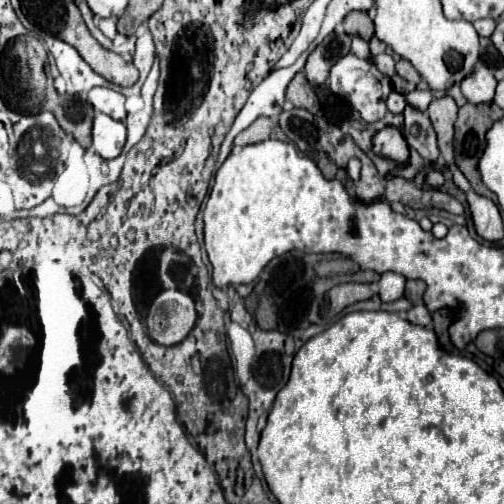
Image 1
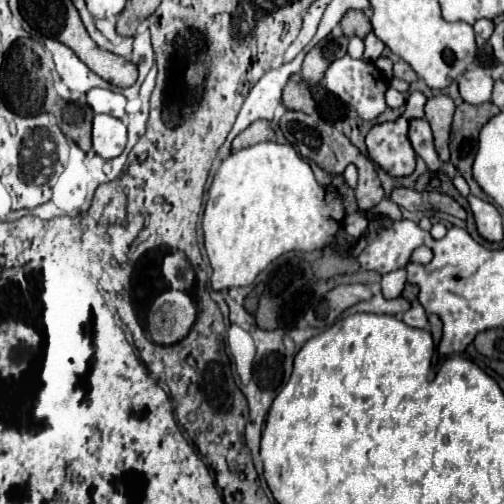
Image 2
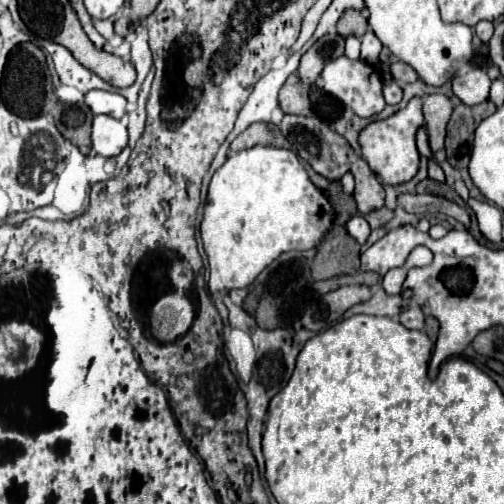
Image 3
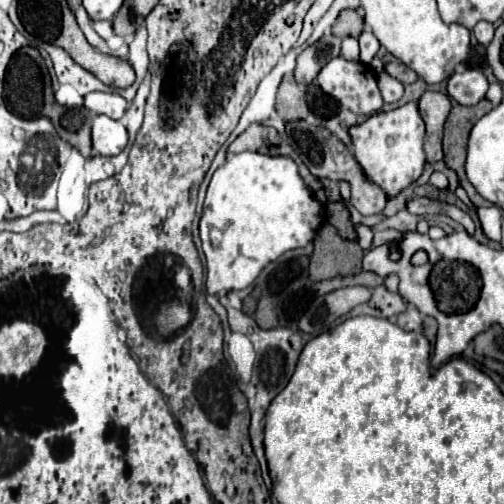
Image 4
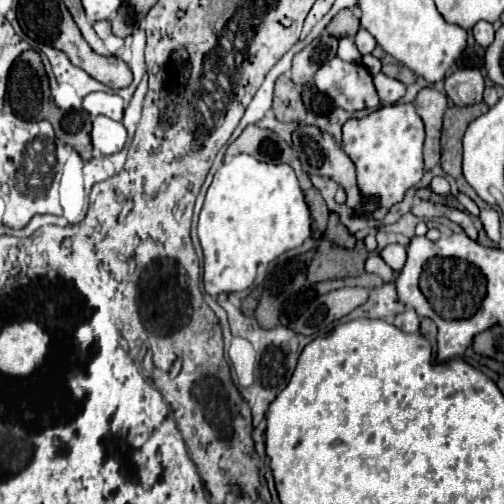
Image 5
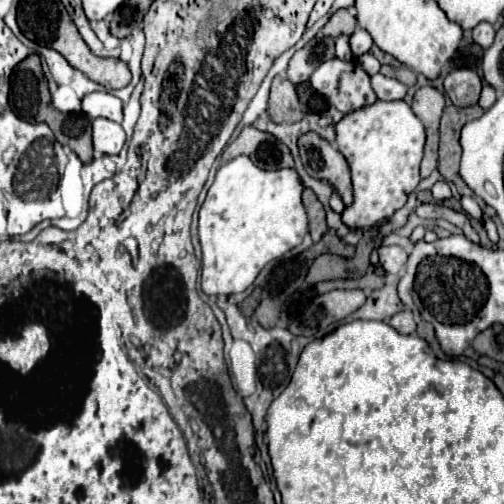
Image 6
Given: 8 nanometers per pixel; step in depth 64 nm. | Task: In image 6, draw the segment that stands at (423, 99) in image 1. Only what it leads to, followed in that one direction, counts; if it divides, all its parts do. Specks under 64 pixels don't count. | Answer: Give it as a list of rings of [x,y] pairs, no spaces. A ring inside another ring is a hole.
[[[376,100],[374,104],[348,112],[336,124],[336,148],[346,158],[352,174],[354,202],[342,212],[342,222],[352,232],[390,218],[406,204],[410,192],[414,192],[420,182],[418,166],[424,140],[424,124],[404,100]]]

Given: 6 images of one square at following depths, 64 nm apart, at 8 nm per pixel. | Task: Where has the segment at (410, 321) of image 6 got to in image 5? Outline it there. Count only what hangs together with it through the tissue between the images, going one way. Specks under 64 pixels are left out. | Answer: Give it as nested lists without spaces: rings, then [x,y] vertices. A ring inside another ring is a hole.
[[[406,308],[402,314],[398,314],[392,322],[396,328],[400,328],[402,332],[416,332],[418,330],[418,316],[414,312],[414,308]]]

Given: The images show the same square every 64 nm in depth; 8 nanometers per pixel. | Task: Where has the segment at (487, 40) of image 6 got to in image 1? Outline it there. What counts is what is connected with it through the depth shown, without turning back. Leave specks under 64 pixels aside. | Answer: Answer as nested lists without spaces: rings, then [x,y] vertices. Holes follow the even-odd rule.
[[[490,18],[476,20],[476,22],[474,22],[474,28],[476,28],[476,32],[478,32],[480,36],[492,36],[492,32],[494,32],[494,28],[496,28],[496,22],[490,20]]]

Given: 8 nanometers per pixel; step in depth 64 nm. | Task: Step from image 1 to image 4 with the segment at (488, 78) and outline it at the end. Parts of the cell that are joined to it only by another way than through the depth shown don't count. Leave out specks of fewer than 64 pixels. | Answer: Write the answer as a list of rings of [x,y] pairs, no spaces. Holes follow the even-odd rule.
[[[472,68],[466,72],[454,72],[448,78],[446,88],[448,88],[448,96],[452,96],[458,104],[472,106],[484,98],[488,90],[488,80],[484,78],[482,70]]]

